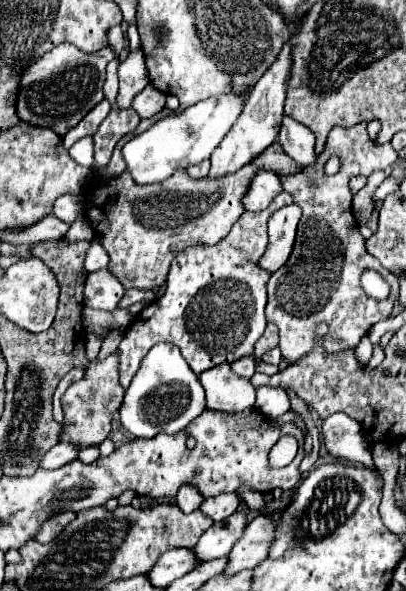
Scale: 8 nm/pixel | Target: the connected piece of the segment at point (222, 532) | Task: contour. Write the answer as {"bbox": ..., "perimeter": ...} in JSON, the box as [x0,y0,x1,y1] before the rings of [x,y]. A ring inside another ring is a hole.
{"bbox":[194,510,248,562],"perimeter":[[[244,510],[234,512],[232,516],[228,516],[222,522],[214,522],[206,530],[206,534],[202,534],[198,544],[194,546],[194,552],[200,556],[200,562],[226,556],[230,552],[230,548],[234,548],[234,544],[242,538],[246,524],[248,524],[248,520],[246,520]]]}

